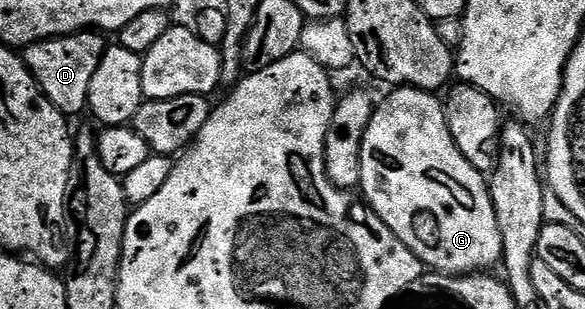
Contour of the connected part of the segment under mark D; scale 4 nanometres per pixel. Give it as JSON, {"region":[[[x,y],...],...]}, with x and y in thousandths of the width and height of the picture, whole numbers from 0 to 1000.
{"region":[[[147,97],[121,117],[91,117],[41,159],[39,191],[50,236],[74,291],[77,314],[115,382],[126,382],[152,343],[156,249],[169,227],[169,201],[183,152],[181,120],[164,97]]]}

